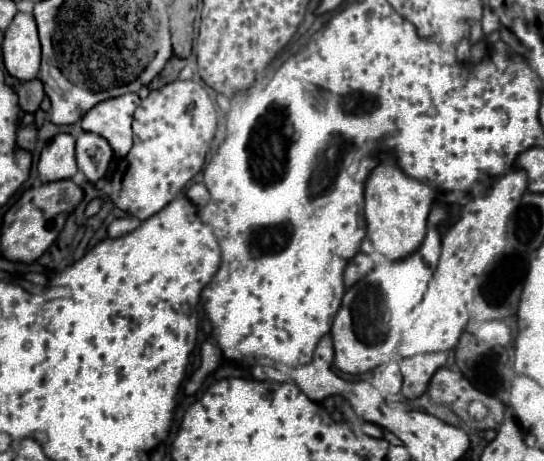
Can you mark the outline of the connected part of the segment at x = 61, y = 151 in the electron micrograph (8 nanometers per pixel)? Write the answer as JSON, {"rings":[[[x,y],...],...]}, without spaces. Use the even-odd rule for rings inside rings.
{"rings":[[[59,133],[43,149],[37,171],[43,183],[71,179],[79,169],[75,163],[75,139],[69,133]]]}

